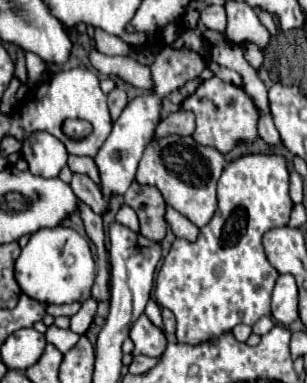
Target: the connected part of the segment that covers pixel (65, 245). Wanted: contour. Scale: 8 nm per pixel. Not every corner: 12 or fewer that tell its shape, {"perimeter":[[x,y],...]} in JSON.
{"perimeter":[[72,228],[34,232],[16,260],[42,304],[90,298],[94,258]]}

